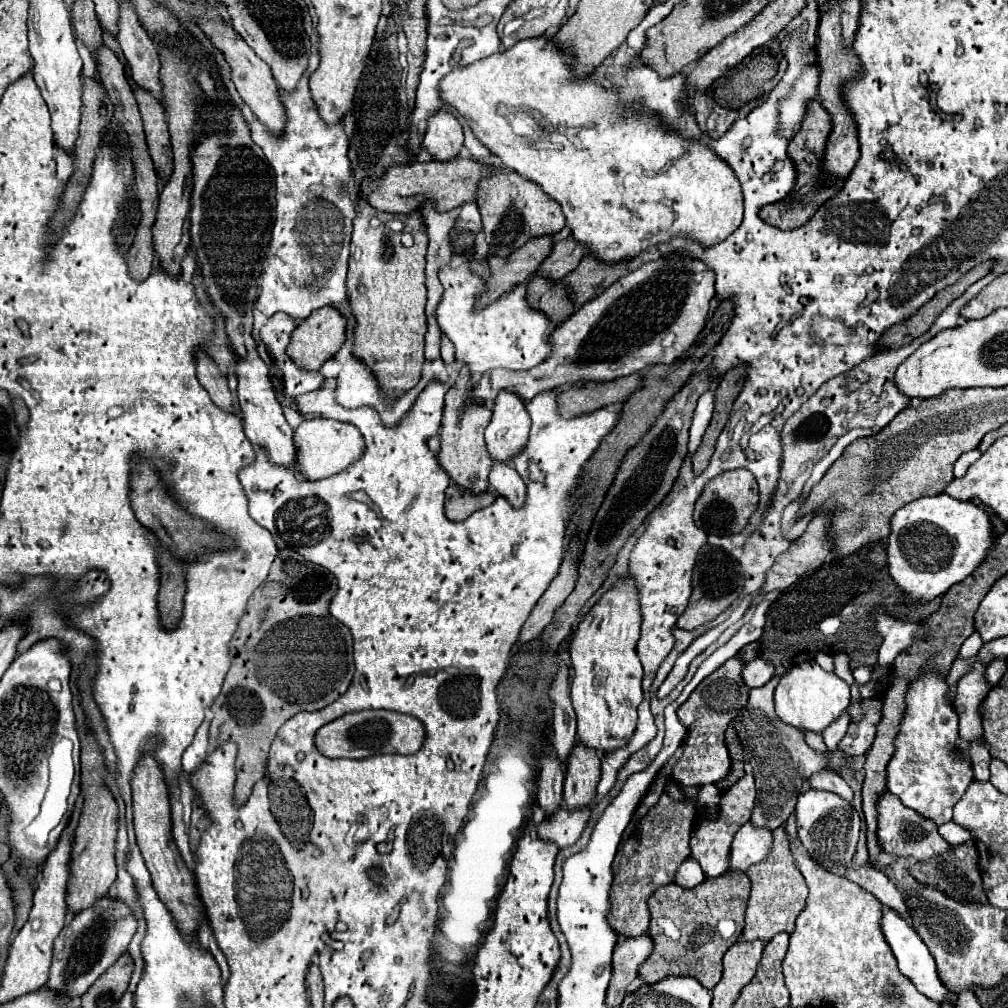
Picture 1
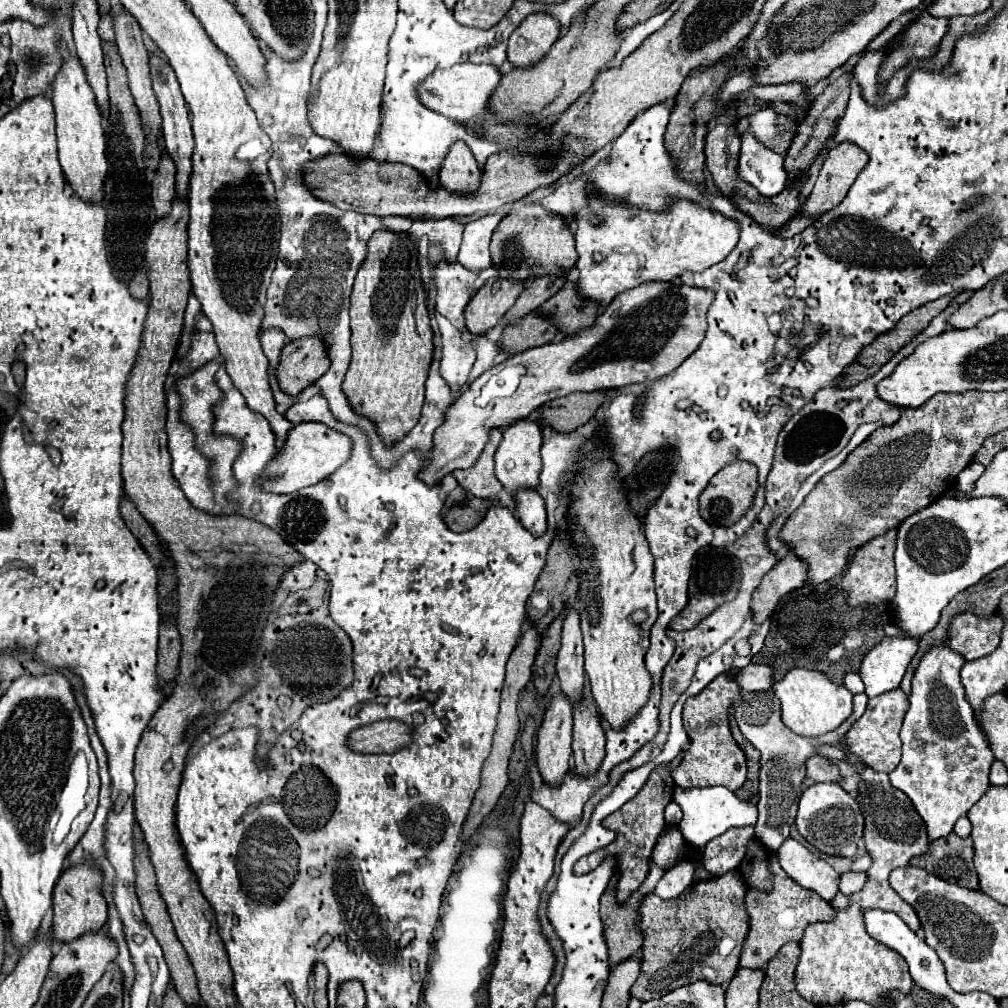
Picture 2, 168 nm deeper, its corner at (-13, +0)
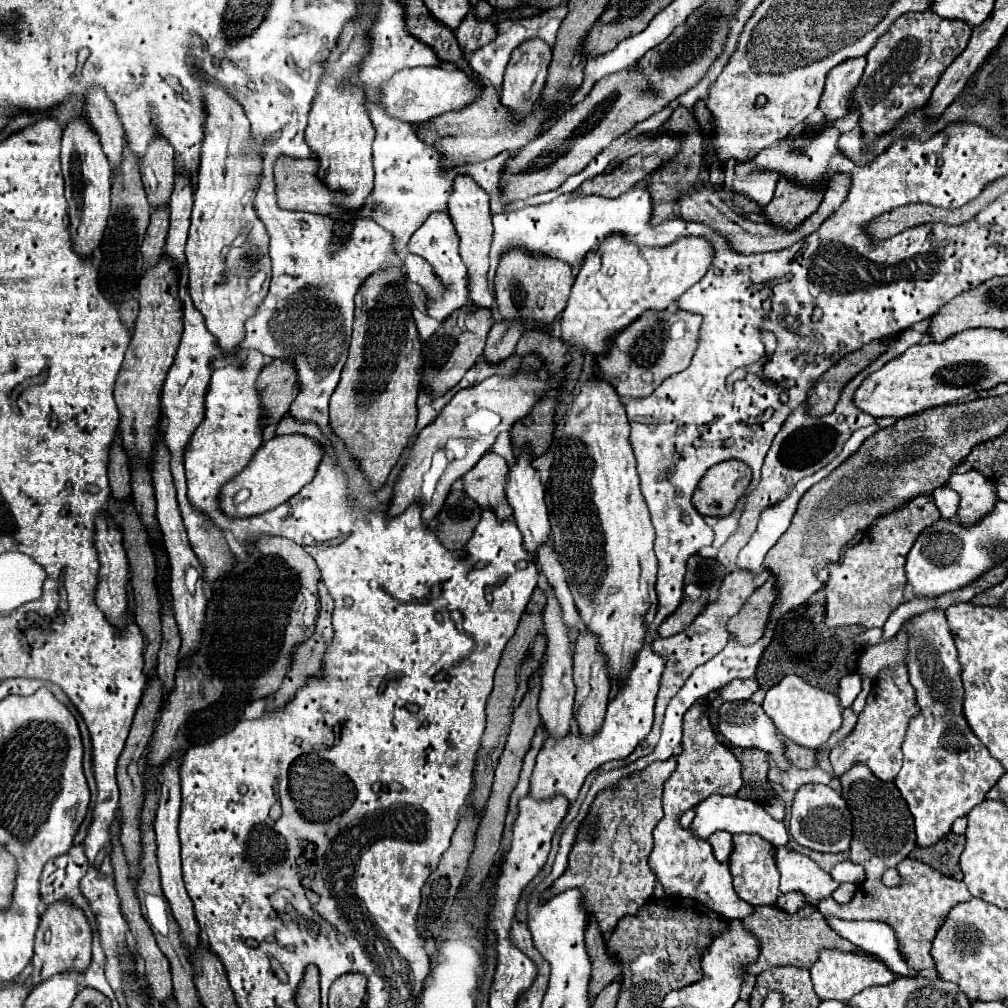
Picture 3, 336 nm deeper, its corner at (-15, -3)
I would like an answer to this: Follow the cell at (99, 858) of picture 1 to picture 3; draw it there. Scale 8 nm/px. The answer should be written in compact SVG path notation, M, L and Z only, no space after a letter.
M57 902L55 906L47 906L41 916L41 924L35 934L35 954L33 954L33 972L29 976L29 988L39 986L47 978L61 972L83 972L91 962L91 928L79 910L71 910L71 906L63 906Z

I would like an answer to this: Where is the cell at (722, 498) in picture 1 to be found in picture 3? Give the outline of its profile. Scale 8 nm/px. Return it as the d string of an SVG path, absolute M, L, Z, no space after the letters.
M741 460L711 466L693 492L693 506L703 516L727 516L751 482L751 468Z

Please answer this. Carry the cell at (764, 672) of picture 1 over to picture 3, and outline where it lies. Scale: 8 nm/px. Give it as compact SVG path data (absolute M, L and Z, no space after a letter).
M735 680L729 682L721 692L719 698L723 702L739 702L739 700L749 700L751 694L759 688L757 680Z

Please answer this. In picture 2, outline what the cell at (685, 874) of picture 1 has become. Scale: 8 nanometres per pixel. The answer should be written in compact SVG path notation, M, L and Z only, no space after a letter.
M681 861L675 867L671 867L661 881L655 887L655 893L661 895L661 899L675 899L681 895L681 891L687 891L695 883L695 871L697 863L695 861Z

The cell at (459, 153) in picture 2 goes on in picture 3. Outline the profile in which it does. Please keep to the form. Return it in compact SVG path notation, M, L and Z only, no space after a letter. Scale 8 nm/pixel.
M455 176L453 192L449 198L449 216L459 236L459 254L469 272L469 298L479 308L495 308L495 298L487 286L487 270L489 270L489 248L491 248L491 214L489 214L489 196L471 182L467 176Z

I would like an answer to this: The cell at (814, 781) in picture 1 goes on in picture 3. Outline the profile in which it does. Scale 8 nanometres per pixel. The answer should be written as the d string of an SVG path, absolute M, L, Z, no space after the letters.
M789 740L783 742L785 744L785 758L795 766L795 768L813 768L815 762L815 752L803 746L797 746Z

